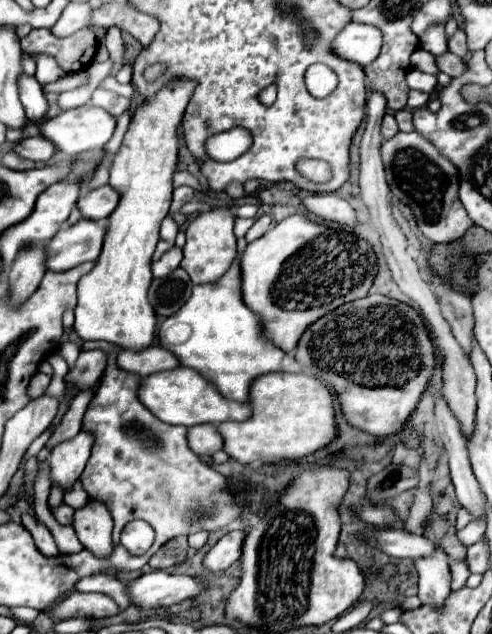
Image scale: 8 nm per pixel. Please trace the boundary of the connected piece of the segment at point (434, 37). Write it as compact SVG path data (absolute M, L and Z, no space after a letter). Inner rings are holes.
M431 24L421 36L419 36L421 48L431 54L443 54L447 52L447 38L445 38L445 24Z

